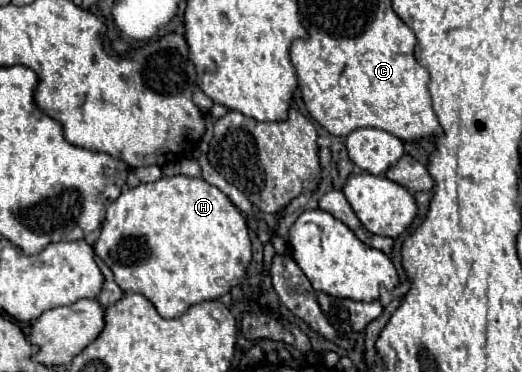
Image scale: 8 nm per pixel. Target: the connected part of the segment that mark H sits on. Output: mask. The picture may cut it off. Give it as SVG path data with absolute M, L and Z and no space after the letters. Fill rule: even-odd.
M173 176L173 178L161 178L157 182L151 182L151 184L141 184L137 188L127 188L121 192L121 196L111 202L111 206L107 208L107 216L103 220L103 226L101 226L101 234L99 234L99 240L95 244L95 254L113 270L115 274L115 282L117 286L123 290L123 292L137 292L137 294L143 294L155 308L157 312L163 316L163 318L177 318L181 316L189 306L193 304L201 304L201 302L207 302L207 300L215 300L223 294L227 294L233 284L245 274L249 262L251 262L251 240L249 240L249 230L247 230L247 222L245 218L241 216L241 212L237 210L237 206L215 186L207 184L203 178L189 178L189 176Z

